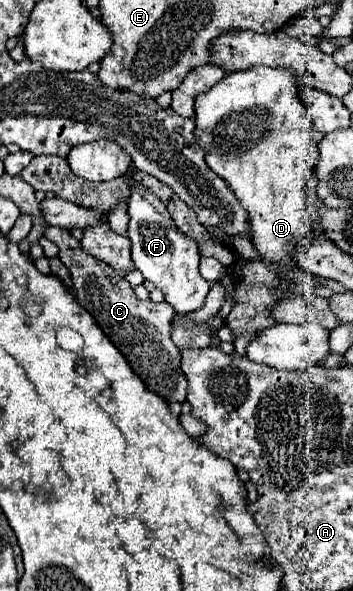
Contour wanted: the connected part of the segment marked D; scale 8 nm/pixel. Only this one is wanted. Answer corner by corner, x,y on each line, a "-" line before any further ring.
260,67
228,73
208,93
200,93
196,97
194,123
194,137
206,153
204,159
208,167
228,183
228,187
248,213
252,245
258,251
258,257
270,265
278,265
278,279
286,281
284,277
290,275
292,269
298,265
294,259
296,245
308,241
308,231
312,229
306,209
306,181
318,161
316,143
310,139
310,117
300,101
300,89
296,87
292,71

